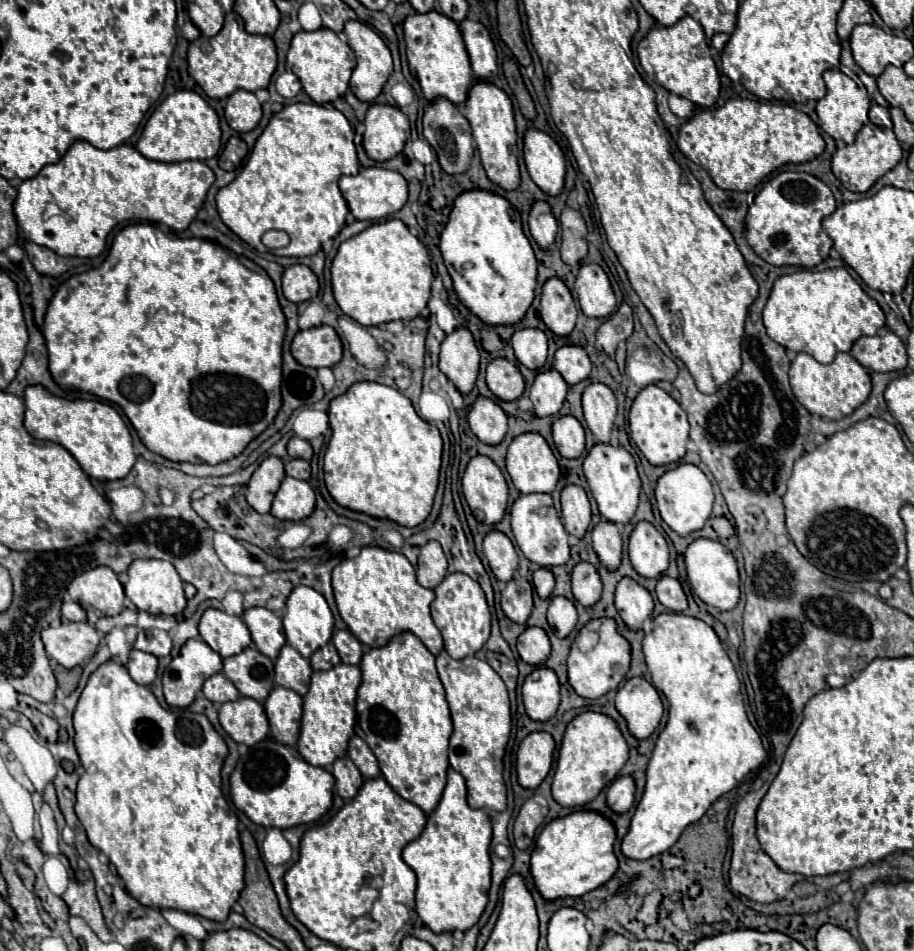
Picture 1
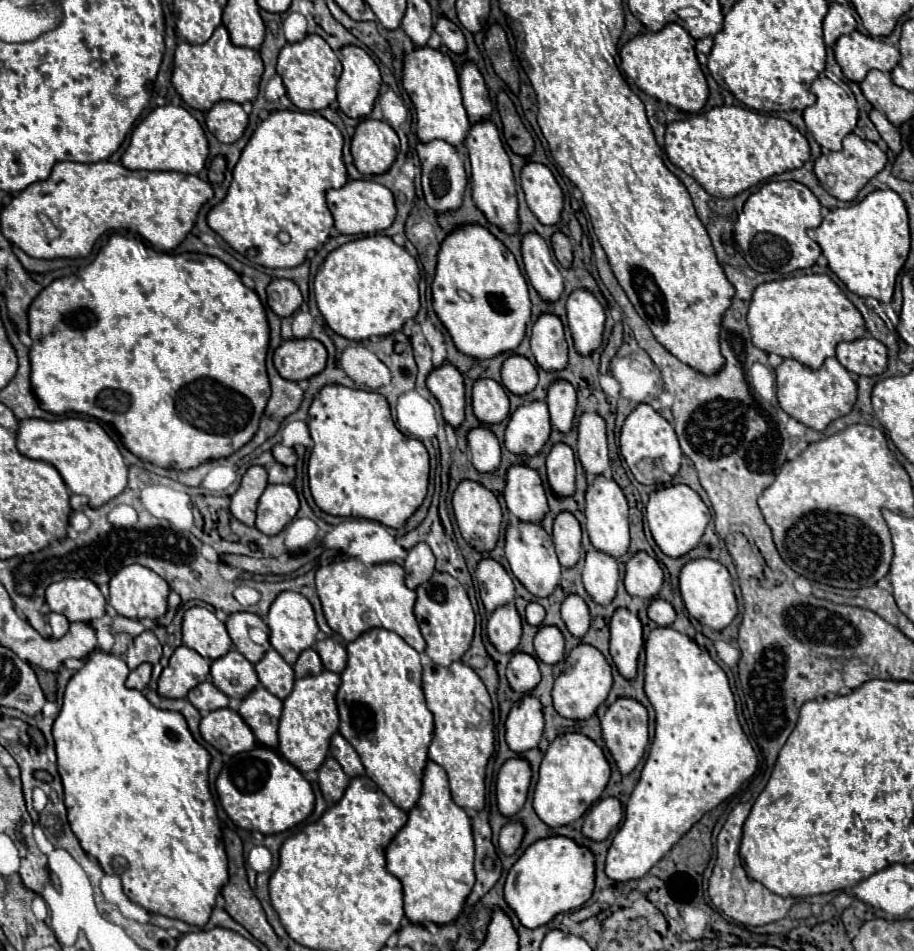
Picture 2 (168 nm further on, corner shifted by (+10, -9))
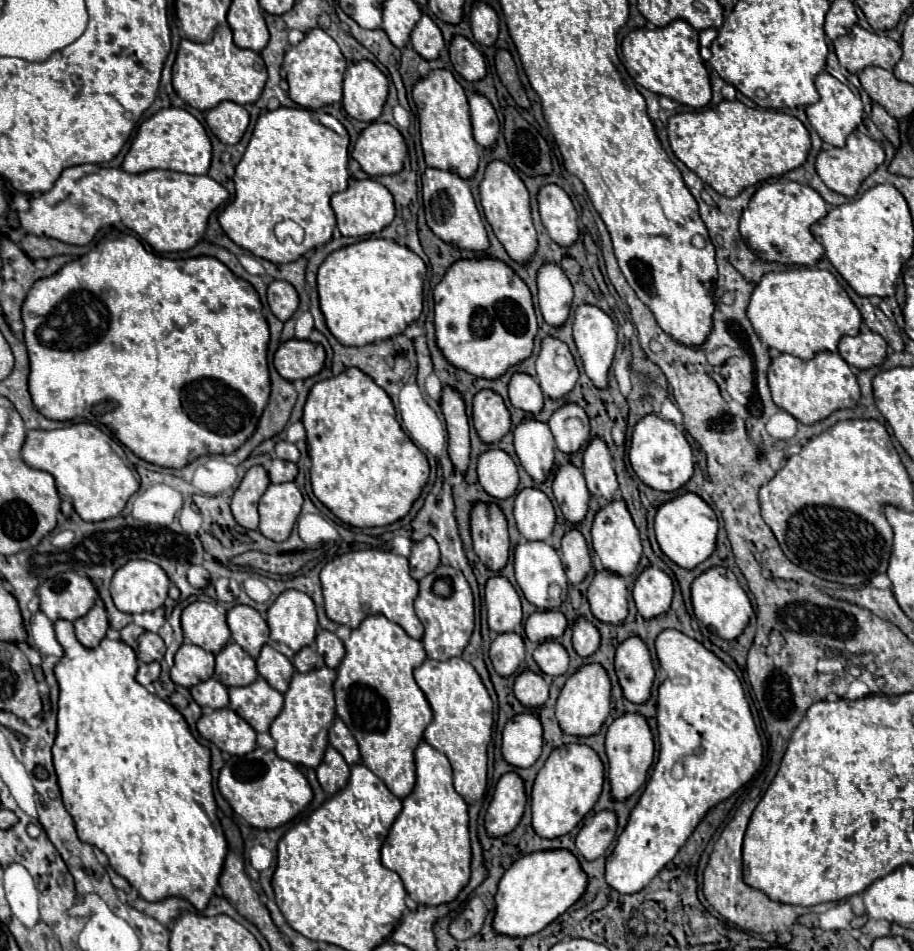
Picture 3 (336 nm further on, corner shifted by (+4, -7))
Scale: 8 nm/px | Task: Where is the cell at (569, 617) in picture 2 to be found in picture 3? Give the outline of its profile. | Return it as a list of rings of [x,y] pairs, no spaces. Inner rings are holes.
[[[579,618],[573,626],[573,648],[581,658],[587,658],[599,648],[599,632],[585,618]]]

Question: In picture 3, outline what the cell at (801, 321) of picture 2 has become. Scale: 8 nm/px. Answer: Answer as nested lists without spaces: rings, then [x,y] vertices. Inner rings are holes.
[[[806,266],[765,274],[751,294],[747,318],[765,346],[803,360],[823,350],[837,352],[839,338],[857,336],[861,324],[857,306],[853,306],[837,278],[829,270]]]

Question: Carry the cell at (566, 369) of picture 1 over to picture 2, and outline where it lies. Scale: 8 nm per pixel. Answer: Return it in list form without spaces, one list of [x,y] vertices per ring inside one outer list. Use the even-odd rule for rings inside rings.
[[[563,378],[555,380],[547,392],[547,406],[551,414],[551,426],[561,432],[569,432],[577,408],[577,392],[573,384]]]

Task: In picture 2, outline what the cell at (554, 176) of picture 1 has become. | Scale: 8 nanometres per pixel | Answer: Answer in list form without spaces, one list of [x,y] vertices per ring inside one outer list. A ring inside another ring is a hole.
[[[527,162],[521,170],[521,188],[531,212],[541,224],[557,224],[563,210],[563,192],[551,170],[541,162]]]

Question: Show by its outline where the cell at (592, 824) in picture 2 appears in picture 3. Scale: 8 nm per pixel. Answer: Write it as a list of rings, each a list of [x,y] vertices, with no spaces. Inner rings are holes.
[[[609,810],[597,812],[593,816],[593,820],[587,822],[579,830],[579,834],[575,838],[575,846],[583,854],[585,860],[597,860],[599,856],[603,856],[607,852],[615,832],[617,832],[615,814]]]

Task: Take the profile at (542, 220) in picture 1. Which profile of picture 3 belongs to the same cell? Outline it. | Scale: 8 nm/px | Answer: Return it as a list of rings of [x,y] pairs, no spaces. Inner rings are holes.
[[[545,264],[539,270],[537,286],[539,286],[539,310],[543,314],[543,320],[553,328],[561,328],[569,318],[573,300],[573,288],[569,278],[563,274],[559,266]]]

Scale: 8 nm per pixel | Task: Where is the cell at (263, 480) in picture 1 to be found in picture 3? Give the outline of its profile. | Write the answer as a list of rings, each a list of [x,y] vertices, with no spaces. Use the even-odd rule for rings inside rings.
[[[251,466],[247,470],[239,488],[231,496],[231,512],[239,526],[245,526],[247,530],[257,530],[259,524],[257,502],[269,484],[271,484],[269,474],[263,466]]]

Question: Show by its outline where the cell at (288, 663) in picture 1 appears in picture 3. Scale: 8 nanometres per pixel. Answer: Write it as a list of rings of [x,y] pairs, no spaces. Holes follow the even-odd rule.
[[[265,644],[255,662],[257,662],[259,676],[263,676],[277,692],[283,694],[289,688],[295,668],[287,656],[283,656],[281,652],[277,652],[275,648]]]

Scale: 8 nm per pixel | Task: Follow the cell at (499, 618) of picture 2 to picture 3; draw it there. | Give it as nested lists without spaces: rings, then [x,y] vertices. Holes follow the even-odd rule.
[[[517,632],[511,634],[497,634],[489,648],[489,658],[495,672],[503,678],[515,674],[525,658],[523,638]]]

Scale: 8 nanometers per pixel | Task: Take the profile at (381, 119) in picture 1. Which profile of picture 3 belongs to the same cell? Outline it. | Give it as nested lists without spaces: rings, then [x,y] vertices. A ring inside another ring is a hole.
[[[371,122],[357,138],[353,158],[365,174],[397,174],[403,168],[407,146],[399,130],[385,122]]]

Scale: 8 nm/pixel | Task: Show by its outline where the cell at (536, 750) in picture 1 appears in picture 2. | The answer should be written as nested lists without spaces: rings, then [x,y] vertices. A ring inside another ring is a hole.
[[[509,758],[497,776],[497,804],[503,816],[519,812],[527,800],[531,784],[531,764],[525,758]]]

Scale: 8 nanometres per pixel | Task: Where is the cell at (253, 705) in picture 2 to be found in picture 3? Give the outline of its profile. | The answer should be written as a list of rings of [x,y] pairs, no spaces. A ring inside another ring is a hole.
[[[261,676],[249,686],[229,688],[229,698],[229,706],[257,732],[269,732],[273,718],[277,718],[283,706],[283,696]]]

